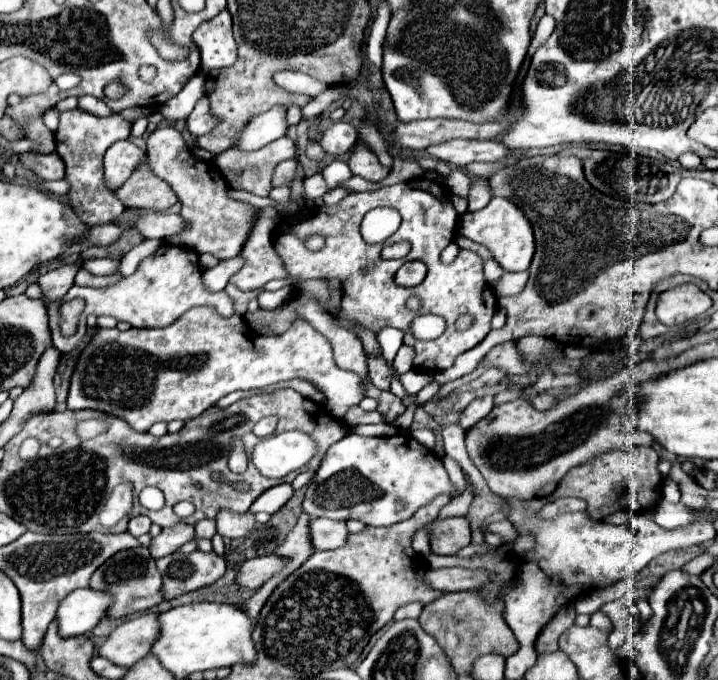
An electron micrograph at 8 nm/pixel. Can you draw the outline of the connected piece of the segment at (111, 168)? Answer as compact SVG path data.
M122 140L114 144L104 156L104 184L108 190L120 188L131 176L145 153L132 142Z

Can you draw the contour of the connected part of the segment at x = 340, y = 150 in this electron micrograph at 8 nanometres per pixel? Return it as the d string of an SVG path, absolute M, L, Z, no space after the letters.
M334 122L332 126L320 132L318 144L330 156L344 156L358 144L358 132L348 122Z

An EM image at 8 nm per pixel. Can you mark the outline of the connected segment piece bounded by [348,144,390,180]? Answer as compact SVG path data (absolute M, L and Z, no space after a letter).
M358 144L358 146L352 150L350 160L348 160L348 166L350 166L352 174L362 176L362 178L382 178L382 180L384 180L386 174L390 172L388 168L384 168L384 166L378 162L376 154L370 152L370 150L368 150L366 146L362 146L362 144Z

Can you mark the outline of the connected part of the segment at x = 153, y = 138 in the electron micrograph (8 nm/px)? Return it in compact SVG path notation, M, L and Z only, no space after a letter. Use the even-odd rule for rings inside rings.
M162 126L162 130L154 130L148 136L146 158L150 170L166 181L182 202L180 216L186 220L186 228L168 238L167 242L186 246L198 254L214 254L218 260L234 258L246 242L256 208L228 198L226 192L230 188L222 174L218 174L214 162L200 162L200 158L194 158L182 140L182 134L172 126Z

